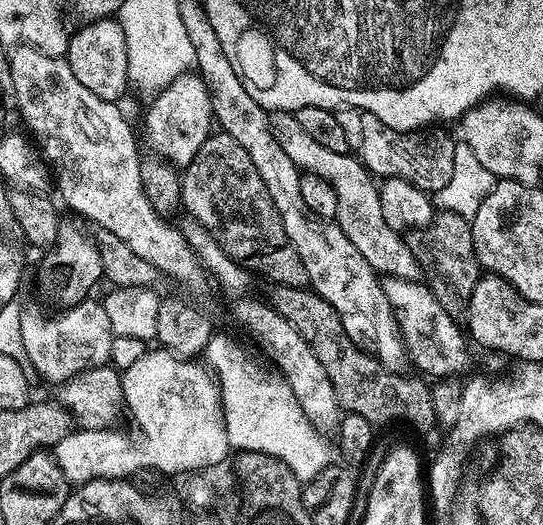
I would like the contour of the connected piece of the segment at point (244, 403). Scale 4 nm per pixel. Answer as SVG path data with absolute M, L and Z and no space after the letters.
M221 332L214 333L209 343L213 346L213 358L207 363L207 366L215 375L215 382L219 387L221 406L225 409L225 427L230 447L237 452L275 456L279 460L283 460L283 464L287 464L287 468L291 468L291 472L295 472L295 476L301 479L302 483L310 482L315 476L319 476L319 472L323 472L323 468L330 465L331 462L329 450L325 447L326 439L320 431L314 429L311 420L307 420L307 416L303 416L303 408L299 408L299 400L295 400L288 384L277 376L264 378L248 362L246 356L241 354L240 348L229 339L224 338Z

